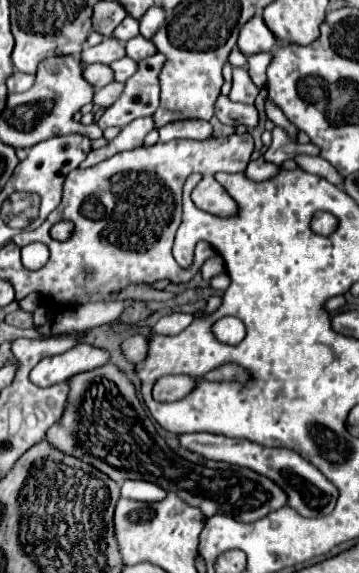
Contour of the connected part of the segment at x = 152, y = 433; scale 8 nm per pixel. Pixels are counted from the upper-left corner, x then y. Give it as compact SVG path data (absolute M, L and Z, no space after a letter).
M106 364L92 372L78 374L68 380L68 384L70 404L66 406L62 422L50 428L46 440L62 452L78 456L106 472L118 484L128 478L148 480L162 486L166 492L178 494L190 506L198 506L206 516L226 514L240 522L254 522L286 504L282 488L250 468L230 466L226 470L214 470L192 464L172 452L140 406L136 386L118 366Z

